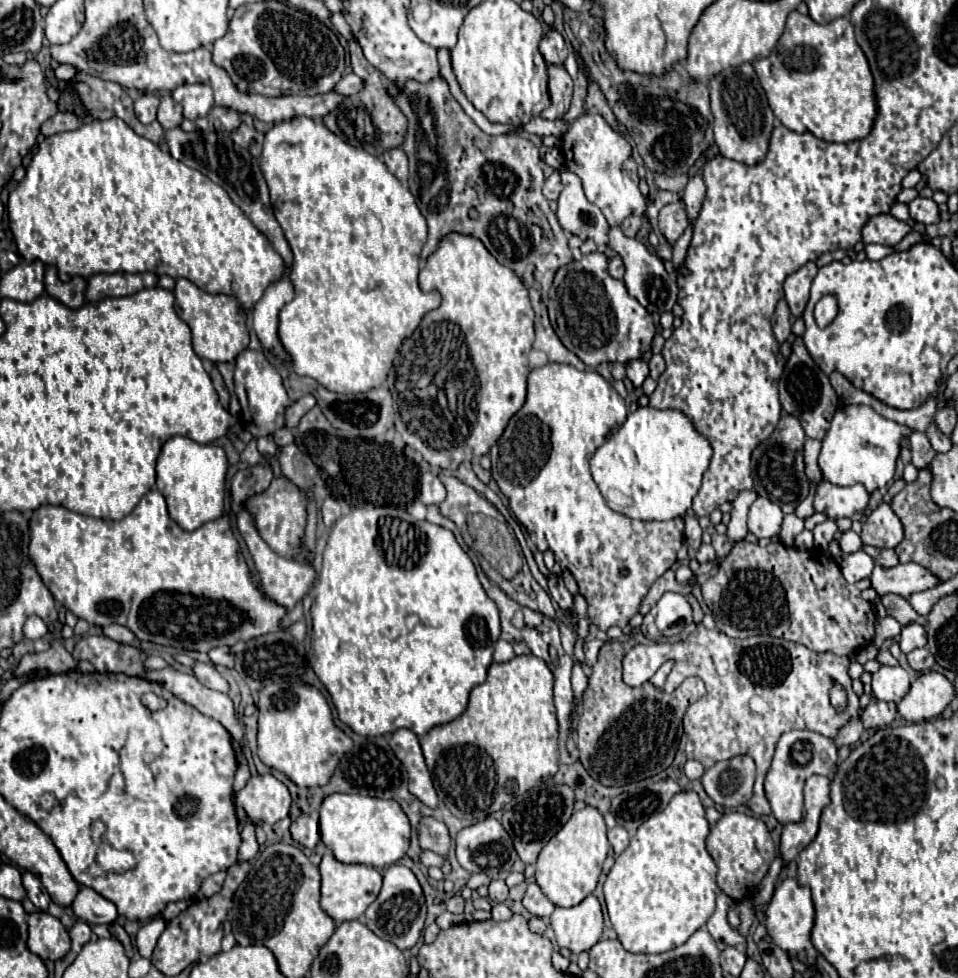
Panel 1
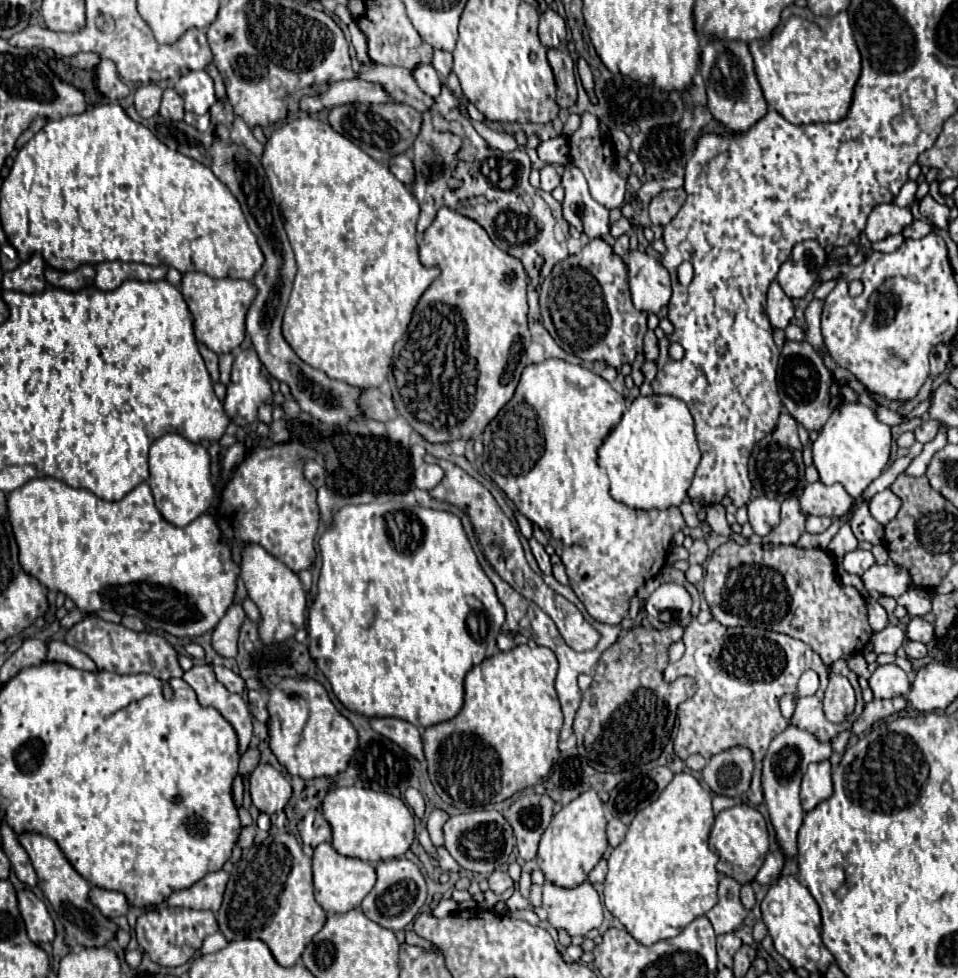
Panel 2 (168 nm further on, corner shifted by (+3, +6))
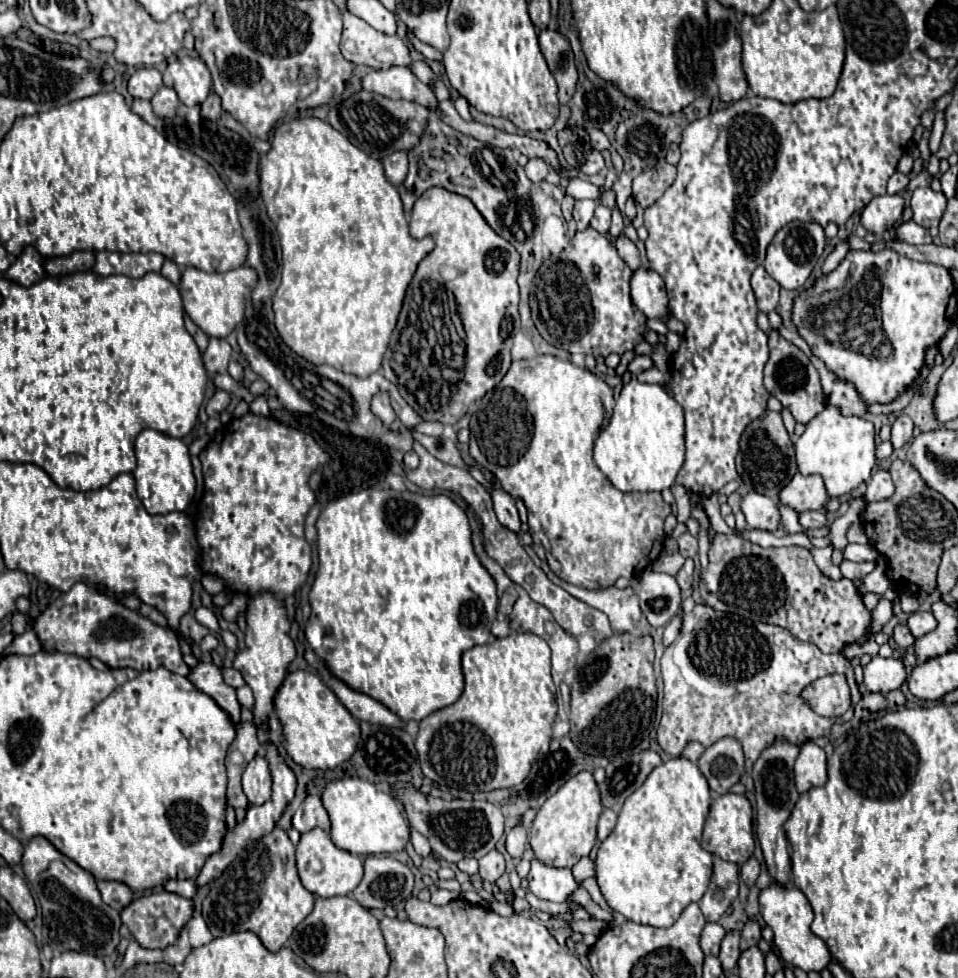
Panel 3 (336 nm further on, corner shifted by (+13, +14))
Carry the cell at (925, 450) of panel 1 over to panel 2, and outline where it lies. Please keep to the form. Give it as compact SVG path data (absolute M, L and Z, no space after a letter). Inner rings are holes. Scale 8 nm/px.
M935 420L923 422L919 428L915 428L915 440L921 442L921 444L931 442L935 438L935 434L937 434L937 428L939 428L939 422L935 422Z

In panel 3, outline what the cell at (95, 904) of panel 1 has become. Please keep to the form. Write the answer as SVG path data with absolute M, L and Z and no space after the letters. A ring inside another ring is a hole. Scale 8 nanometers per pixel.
M99 880L97 888L99 888L103 902L115 910L123 910L131 902L131 896L133 896L133 892L121 882L101 882Z

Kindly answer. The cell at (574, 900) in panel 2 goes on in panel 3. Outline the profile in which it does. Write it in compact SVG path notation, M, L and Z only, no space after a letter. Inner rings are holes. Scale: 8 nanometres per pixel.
M531 860L531 872L527 880L529 880L529 890L537 898L551 900L551 902L567 902L571 906L573 920L589 918L585 908L571 900L571 894L579 888L571 868L549 868L539 860Z

